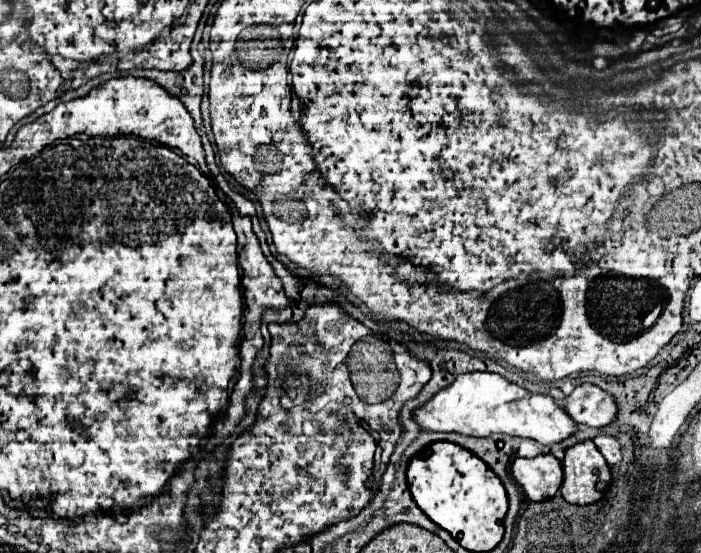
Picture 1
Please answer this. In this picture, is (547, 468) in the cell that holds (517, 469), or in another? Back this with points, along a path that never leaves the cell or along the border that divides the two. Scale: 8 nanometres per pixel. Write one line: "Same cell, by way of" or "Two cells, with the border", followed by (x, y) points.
Same cell, by way of (542, 464)

